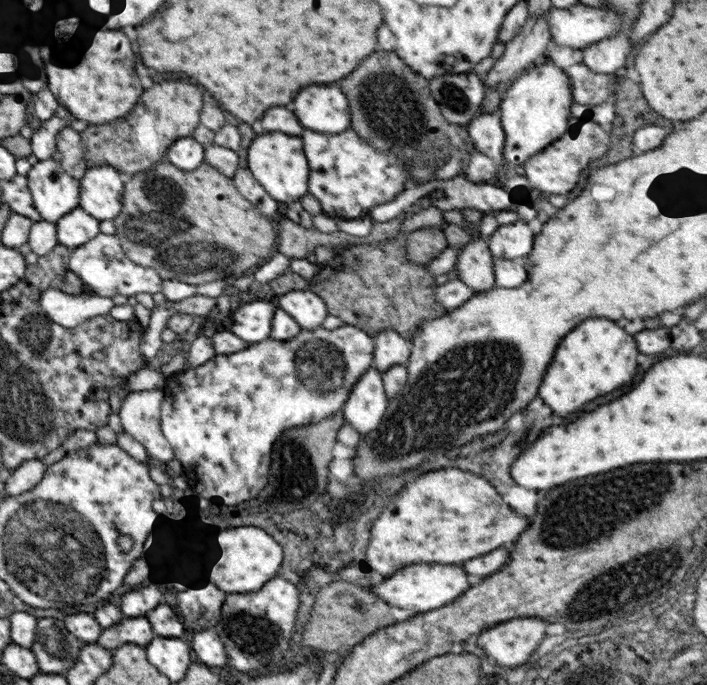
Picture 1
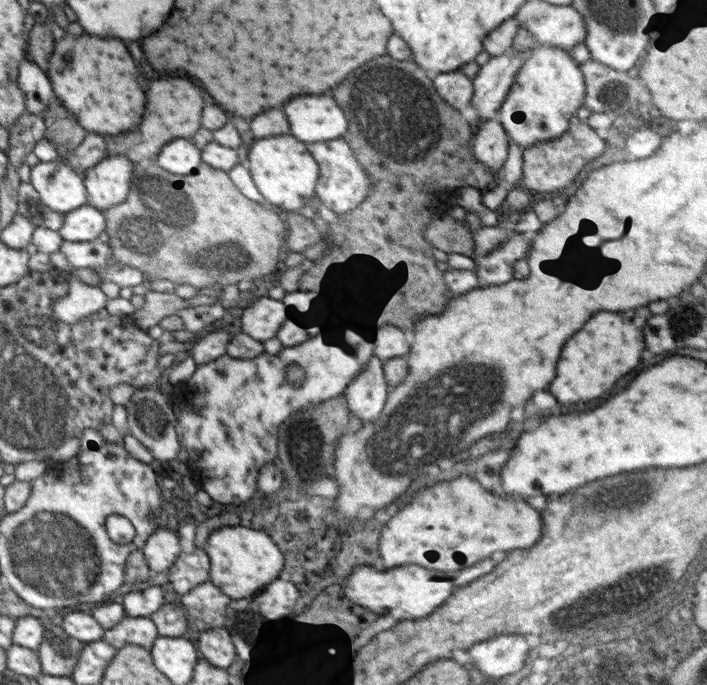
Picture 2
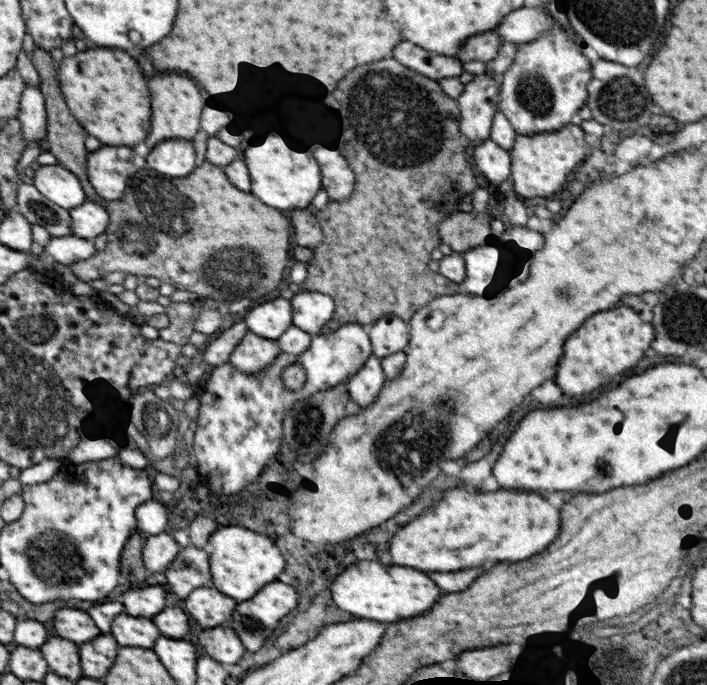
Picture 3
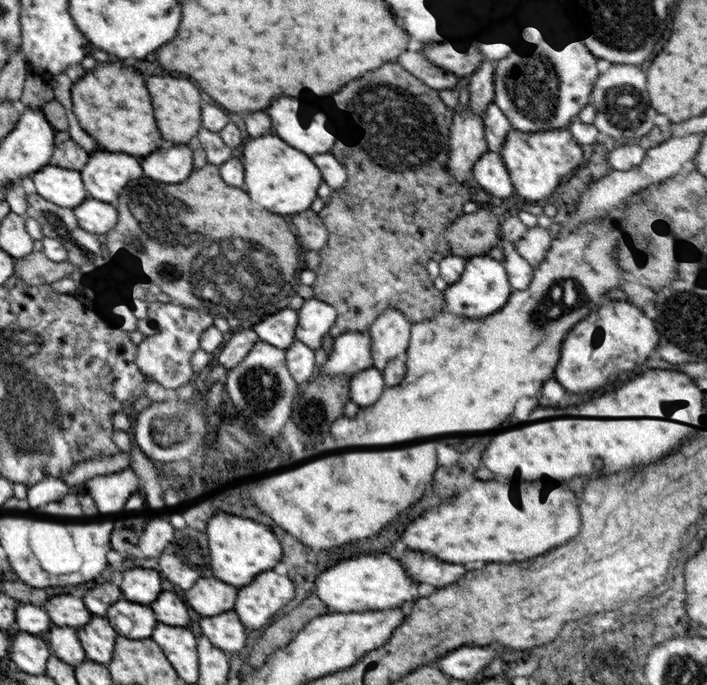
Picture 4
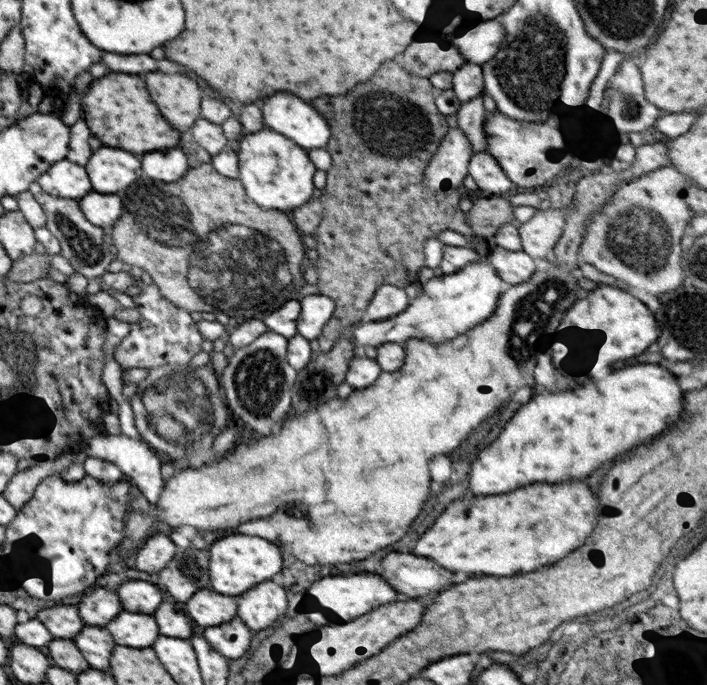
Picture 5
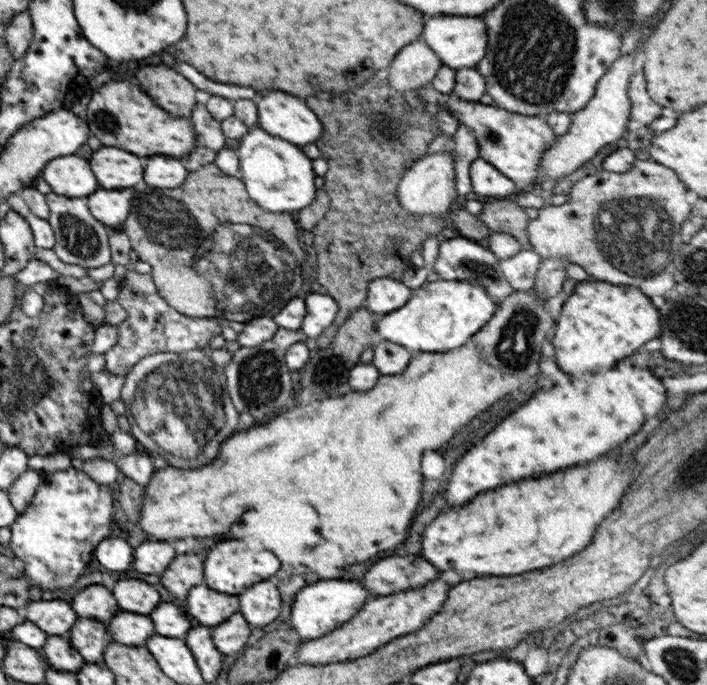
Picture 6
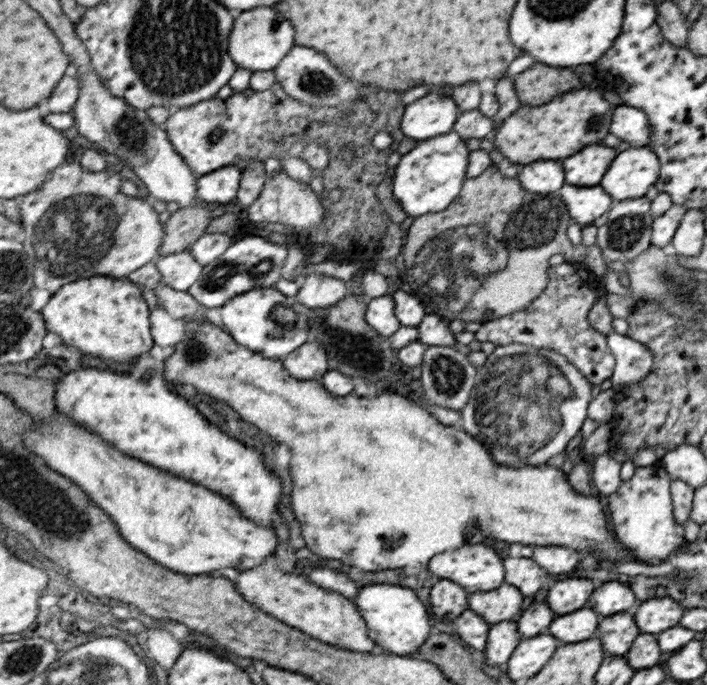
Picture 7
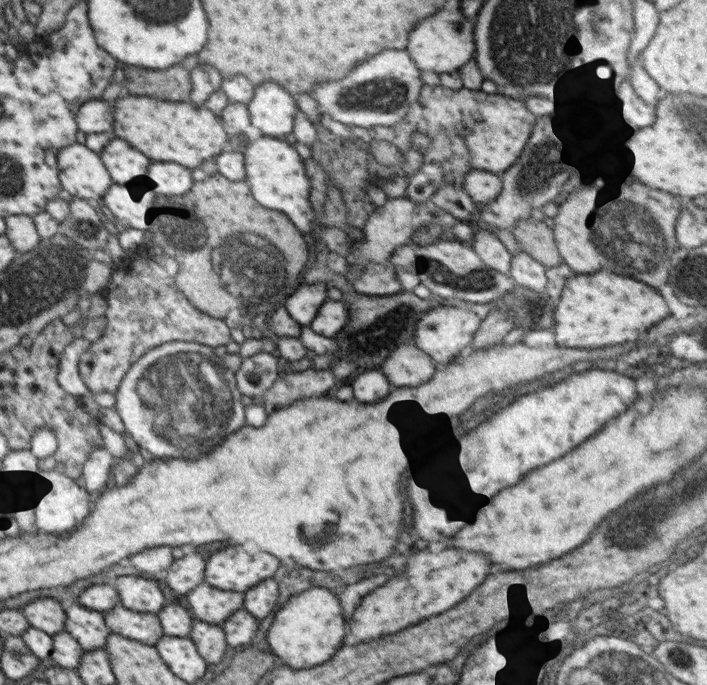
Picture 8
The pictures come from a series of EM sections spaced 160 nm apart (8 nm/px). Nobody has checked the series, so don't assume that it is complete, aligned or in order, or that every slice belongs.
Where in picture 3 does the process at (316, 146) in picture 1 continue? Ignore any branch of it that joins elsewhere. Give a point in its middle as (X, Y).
(338, 178)

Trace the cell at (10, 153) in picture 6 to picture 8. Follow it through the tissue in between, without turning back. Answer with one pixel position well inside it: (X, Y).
(97, 117)

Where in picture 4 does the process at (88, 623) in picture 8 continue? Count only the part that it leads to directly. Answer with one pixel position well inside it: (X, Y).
(99, 639)

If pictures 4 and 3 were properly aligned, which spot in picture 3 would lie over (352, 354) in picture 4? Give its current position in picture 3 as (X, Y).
(351, 343)

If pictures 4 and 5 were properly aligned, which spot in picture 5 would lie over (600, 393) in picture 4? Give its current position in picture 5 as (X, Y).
(599, 385)

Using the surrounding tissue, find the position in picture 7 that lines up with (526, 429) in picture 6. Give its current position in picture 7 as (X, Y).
(180, 429)

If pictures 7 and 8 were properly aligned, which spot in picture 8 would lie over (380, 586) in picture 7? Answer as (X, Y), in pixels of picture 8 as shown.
(326, 586)

